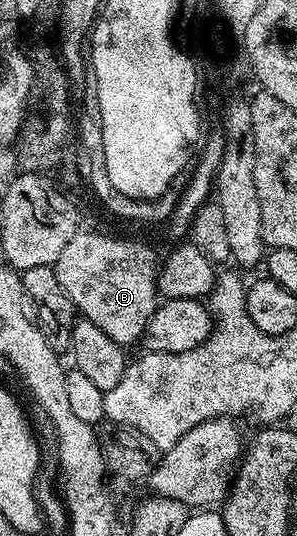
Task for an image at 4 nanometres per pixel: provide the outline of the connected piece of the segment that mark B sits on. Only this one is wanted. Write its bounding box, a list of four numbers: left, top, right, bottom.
[53,235,161,346]

